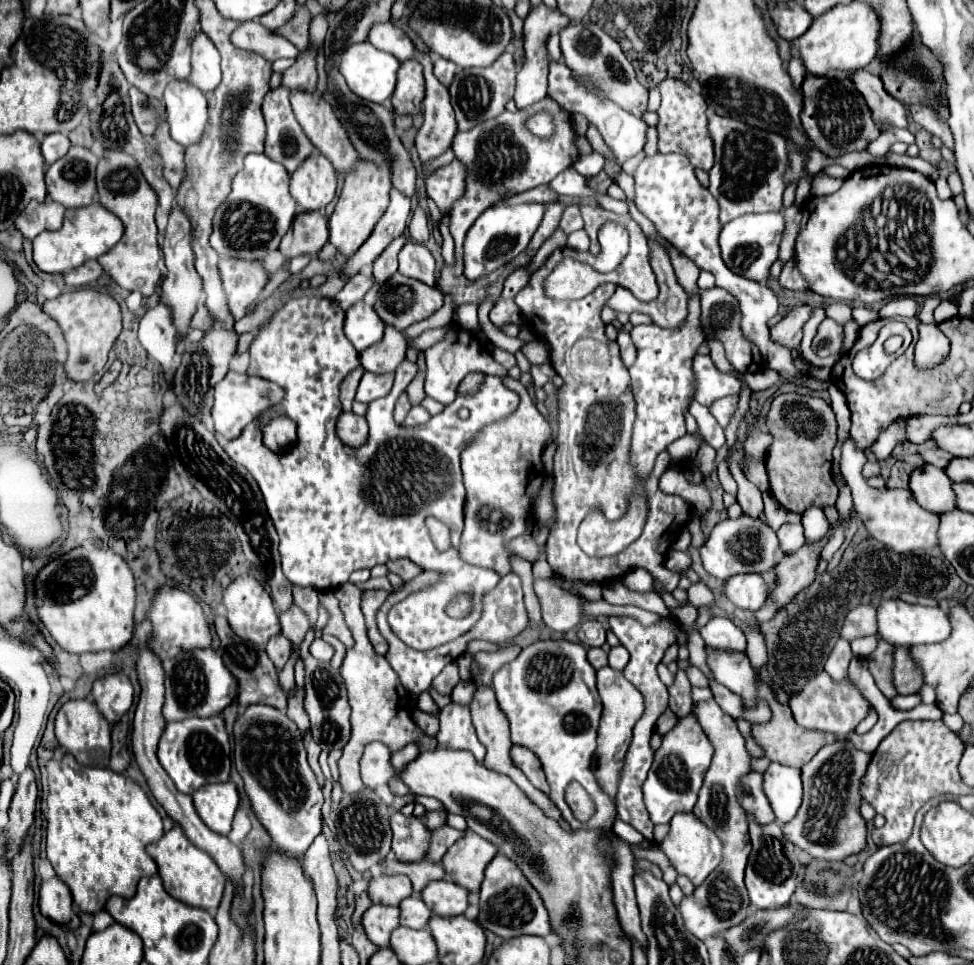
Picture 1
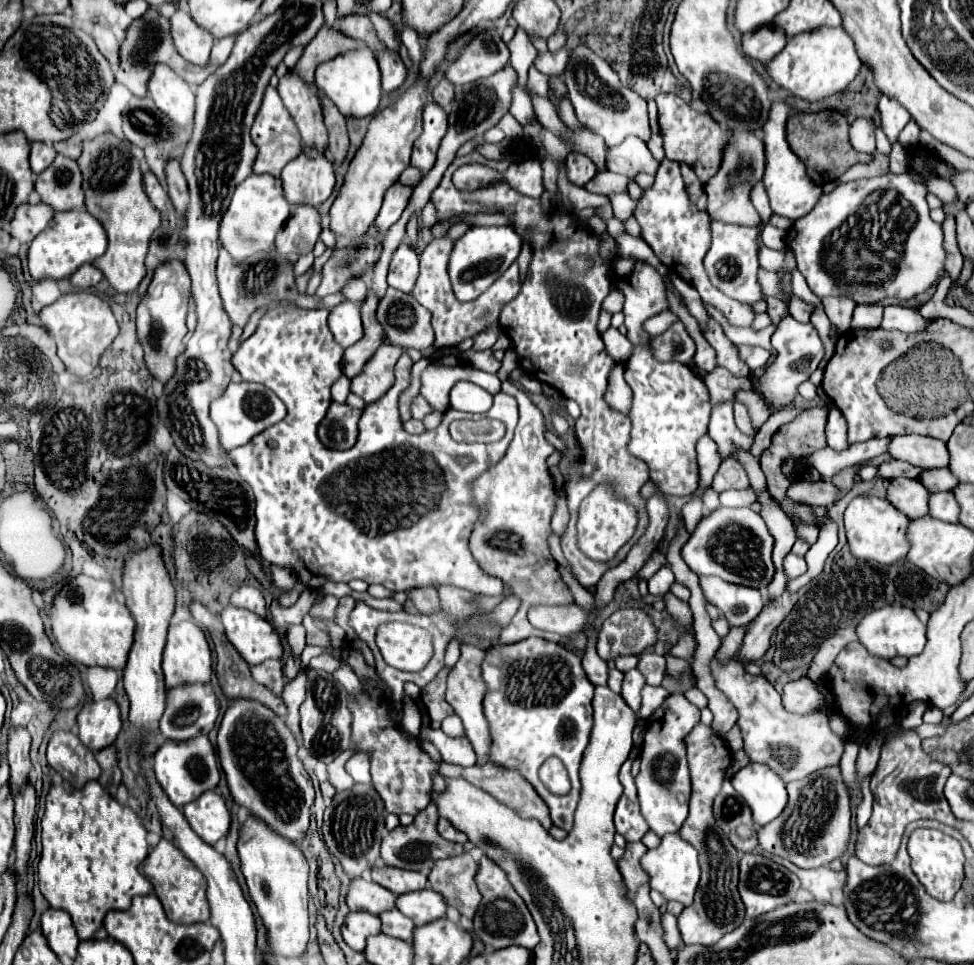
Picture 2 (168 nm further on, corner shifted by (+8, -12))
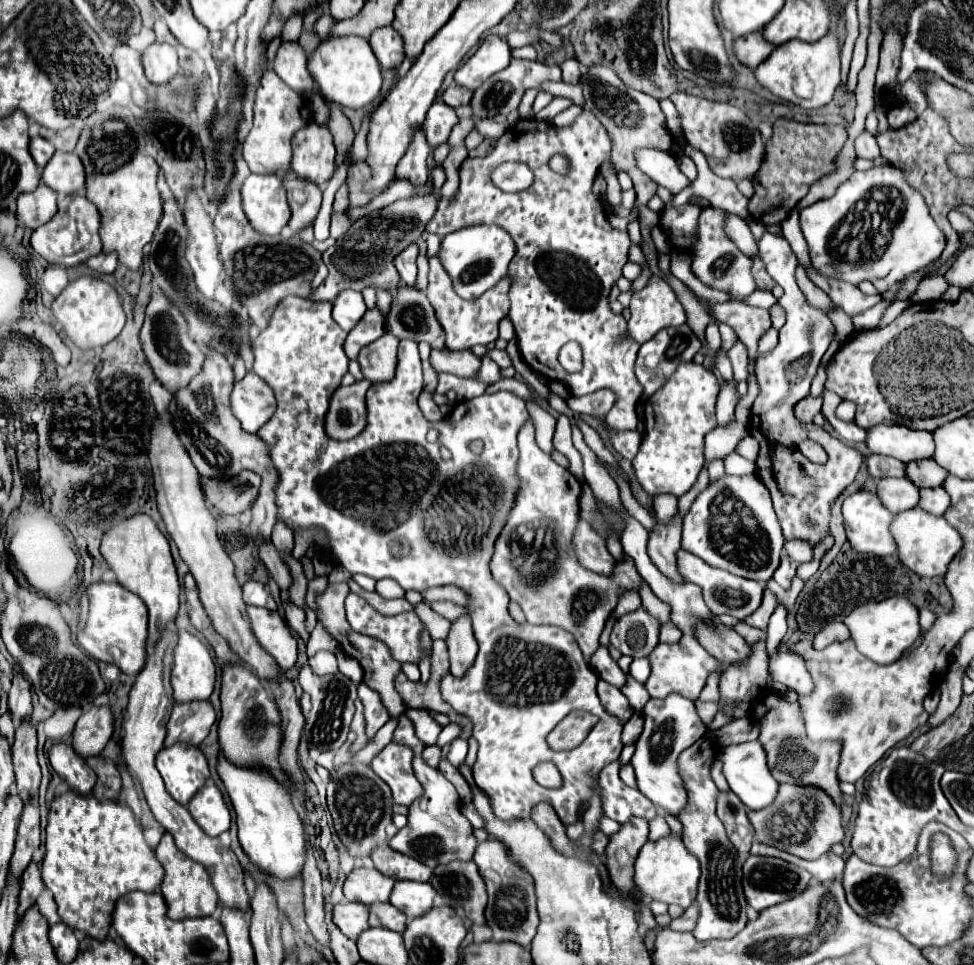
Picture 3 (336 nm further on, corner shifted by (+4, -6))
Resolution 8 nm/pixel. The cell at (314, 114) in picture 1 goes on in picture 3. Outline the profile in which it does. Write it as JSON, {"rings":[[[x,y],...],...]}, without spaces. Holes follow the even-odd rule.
{"rings":[[[299,42],[279,46],[273,70],[289,88],[299,94],[309,94],[315,88],[315,82],[307,70],[307,56]]]}

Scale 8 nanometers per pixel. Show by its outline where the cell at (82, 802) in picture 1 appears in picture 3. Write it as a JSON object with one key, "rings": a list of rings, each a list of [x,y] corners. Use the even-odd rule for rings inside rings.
{"rings":[[[65,792],[51,802],[49,816],[47,816],[47,852],[43,858],[43,882],[53,892],[53,898],[59,906],[61,920],[71,926],[73,930],[81,930],[95,940],[105,940],[111,914],[119,896],[141,890],[141,892],[155,892],[163,880],[163,868],[155,858],[153,850],[147,846],[143,828],[135,820],[133,812],[115,802],[115,800],[97,800],[93,794],[81,796],[75,792]]]}

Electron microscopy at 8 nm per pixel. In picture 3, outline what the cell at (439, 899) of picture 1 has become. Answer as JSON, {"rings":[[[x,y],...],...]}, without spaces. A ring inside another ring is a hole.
{"rings":[[[401,880],[401,882],[395,882],[389,902],[401,912],[405,912],[409,920],[413,920],[417,916],[423,916],[427,908],[433,908],[435,894],[437,892],[429,882],[423,884],[423,882]]]}

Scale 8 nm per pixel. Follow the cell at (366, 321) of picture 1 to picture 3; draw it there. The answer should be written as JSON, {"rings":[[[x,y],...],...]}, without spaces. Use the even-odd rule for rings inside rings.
{"rings":[[[343,290],[333,302],[333,320],[345,330],[351,332],[355,324],[363,318],[367,306],[363,302],[361,292],[357,290]]]}

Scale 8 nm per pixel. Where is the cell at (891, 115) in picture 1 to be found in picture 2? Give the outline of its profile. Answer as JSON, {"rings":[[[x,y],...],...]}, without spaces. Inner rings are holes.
{"rings":[[[855,120],[849,128],[849,142],[857,152],[873,154],[875,152],[875,134],[873,134],[873,120]]]}

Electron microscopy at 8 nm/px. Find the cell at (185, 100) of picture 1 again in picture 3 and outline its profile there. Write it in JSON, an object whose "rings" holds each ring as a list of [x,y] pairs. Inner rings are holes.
{"rings":[[[159,42],[151,44],[143,52],[143,68],[145,68],[145,76],[153,84],[167,84],[181,72],[177,64],[175,48],[169,44],[159,44]]]}

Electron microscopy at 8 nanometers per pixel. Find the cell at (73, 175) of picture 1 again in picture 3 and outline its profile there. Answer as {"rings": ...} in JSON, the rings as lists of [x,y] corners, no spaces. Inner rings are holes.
{"rings":[[[55,152],[43,168],[41,182],[59,196],[85,194],[85,170],[75,152]]]}

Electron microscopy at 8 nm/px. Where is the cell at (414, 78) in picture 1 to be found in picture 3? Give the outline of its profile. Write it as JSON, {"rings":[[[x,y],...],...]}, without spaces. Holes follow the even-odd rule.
{"rings":[[[391,26],[375,30],[369,38],[369,44],[371,44],[371,48],[373,48],[383,70],[397,68],[405,60],[403,40]]]}

